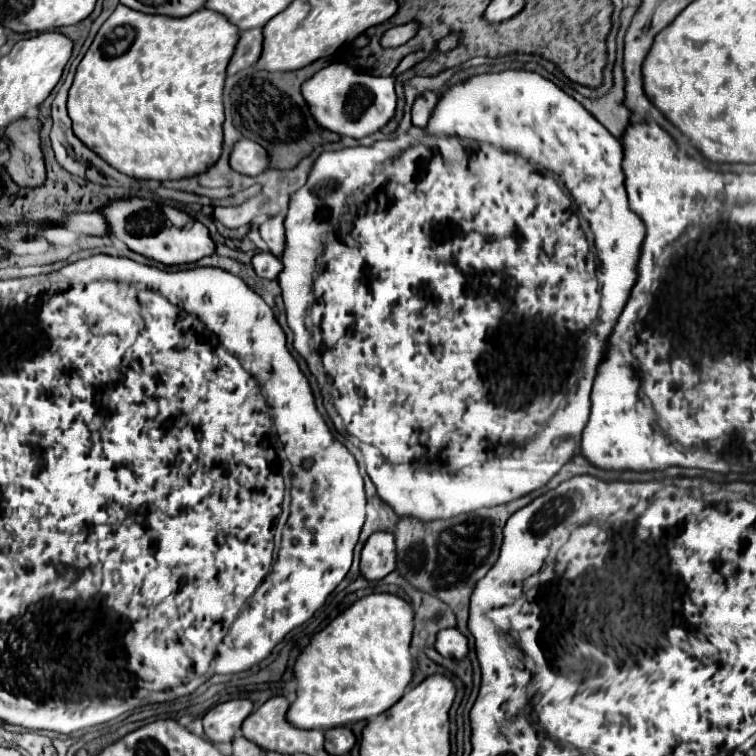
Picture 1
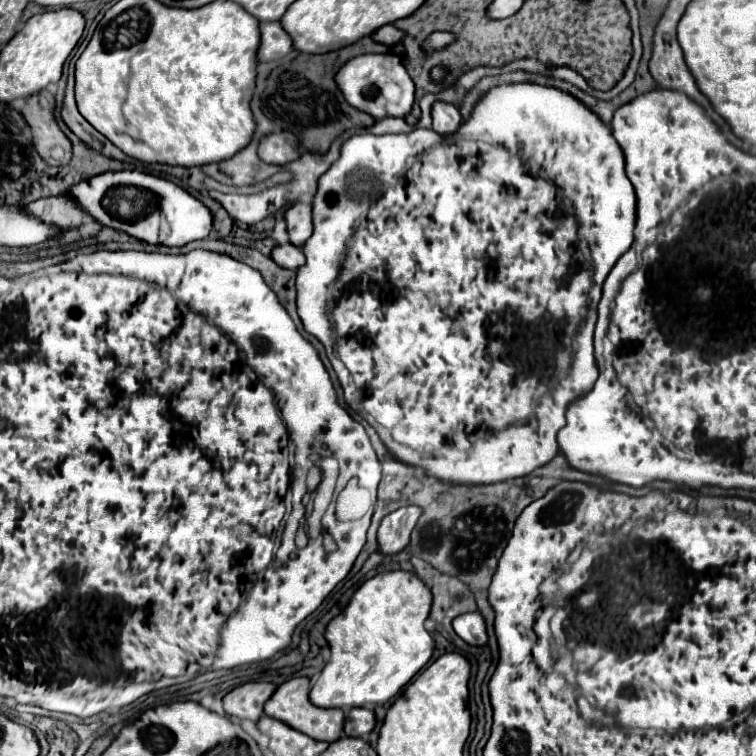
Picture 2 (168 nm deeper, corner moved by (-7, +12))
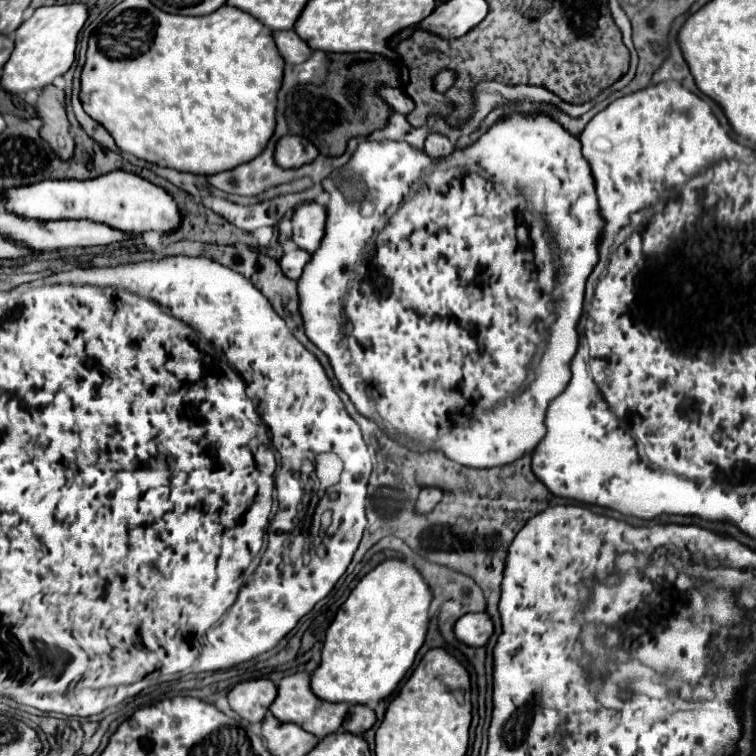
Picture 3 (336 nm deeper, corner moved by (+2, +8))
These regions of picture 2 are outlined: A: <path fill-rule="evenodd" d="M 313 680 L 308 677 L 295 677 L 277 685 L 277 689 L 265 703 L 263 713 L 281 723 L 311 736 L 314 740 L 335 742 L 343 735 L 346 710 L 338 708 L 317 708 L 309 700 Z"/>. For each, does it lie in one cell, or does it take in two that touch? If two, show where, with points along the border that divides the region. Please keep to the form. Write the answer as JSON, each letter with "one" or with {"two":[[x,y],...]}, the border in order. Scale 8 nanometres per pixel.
{"A":"one"}

